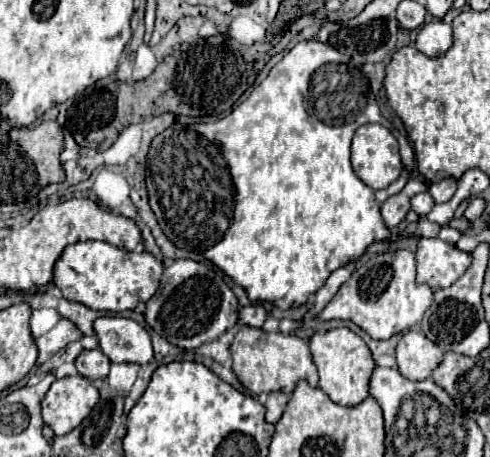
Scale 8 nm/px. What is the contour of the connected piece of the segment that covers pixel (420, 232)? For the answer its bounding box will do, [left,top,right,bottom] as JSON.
[415,216,439,236]

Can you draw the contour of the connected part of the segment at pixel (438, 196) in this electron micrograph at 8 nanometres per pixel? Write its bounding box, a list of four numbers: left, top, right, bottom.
[429,178,457,202]

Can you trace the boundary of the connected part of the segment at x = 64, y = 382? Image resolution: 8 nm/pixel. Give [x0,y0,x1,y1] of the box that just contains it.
[43,376,99,436]

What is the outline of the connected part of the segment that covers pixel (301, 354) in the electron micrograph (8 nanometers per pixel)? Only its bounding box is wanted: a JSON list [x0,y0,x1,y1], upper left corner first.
[231,326,319,394]

